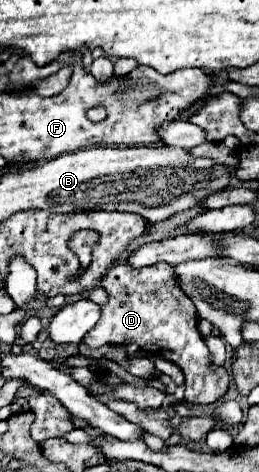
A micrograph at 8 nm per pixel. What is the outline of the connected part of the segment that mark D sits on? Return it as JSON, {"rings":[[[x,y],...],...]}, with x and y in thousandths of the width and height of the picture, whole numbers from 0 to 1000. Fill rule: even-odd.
{"rings":[[[459,557],[421,570],[382,600],[413,617],[421,638],[390,650],[390,676],[328,710],[320,727],[344,735],[529,727],[568,748],[598,756],[614,752],[699,778],[714,794],[722,854],[830,854],[861,845],[884,824],[884,790],[876,782],[815,782],[815,748],[761,697],[768,672],[753,646],[722,633],[722,625],[707,625],[707,617],[691,617],[660,574],[668,566],[645,557],[606,557],[537,574],[490,566],[490,557]]]}

